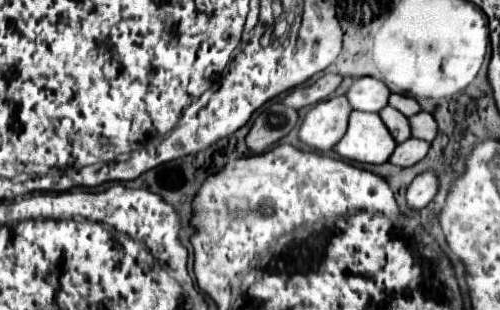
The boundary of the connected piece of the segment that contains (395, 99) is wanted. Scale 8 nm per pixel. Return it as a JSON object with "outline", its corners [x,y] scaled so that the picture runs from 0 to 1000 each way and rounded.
{"outline":[[[780,306],[780,339],[788,352],[796,352],[800,365],[816,371],[816,377],[824,377],[824,371],[832,371],[832,365],[844,358],[840,339],[836,339],[836,326],[824,319],[824,313],[812,313],[812,306]]]}

